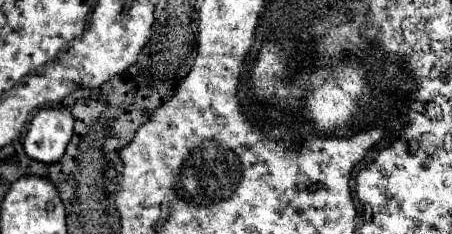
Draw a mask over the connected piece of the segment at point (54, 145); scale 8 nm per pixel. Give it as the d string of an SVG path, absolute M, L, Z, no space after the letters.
M66 109L38 111L24 139L26 155L42 163L60 161L72 137L72 127L74 127L74 119Z

